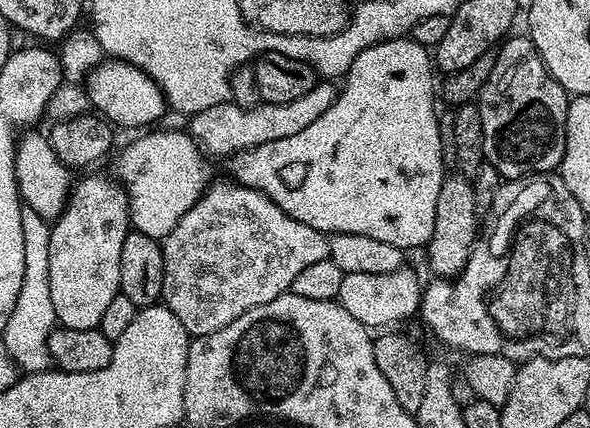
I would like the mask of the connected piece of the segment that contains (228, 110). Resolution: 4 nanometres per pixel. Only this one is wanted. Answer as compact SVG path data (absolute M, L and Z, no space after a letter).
M321 79L307 95L295 99L291 103L264 103L244 109L232 100L219 103L215 107L207 107L207 111L199 111L188 118L187 132L193 141L201 148L201 152L210 158L222 157L228 159L235 153L259 147L263 143L275 143L275 139L287 139L303 131L323 115L335 103L339 89L332 80Z

